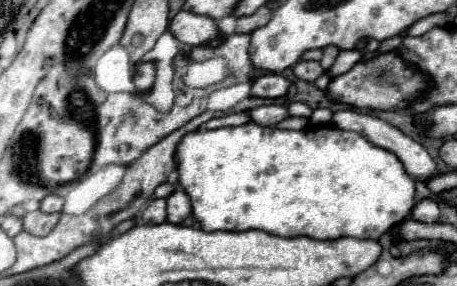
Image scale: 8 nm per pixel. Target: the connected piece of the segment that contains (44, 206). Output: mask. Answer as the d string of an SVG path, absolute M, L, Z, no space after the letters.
M48 194L48 196L42 200L40 210L42 210L42 212L60 212L60 210L62 210L62 204L64 204L64 200L62 200L60 196Z

